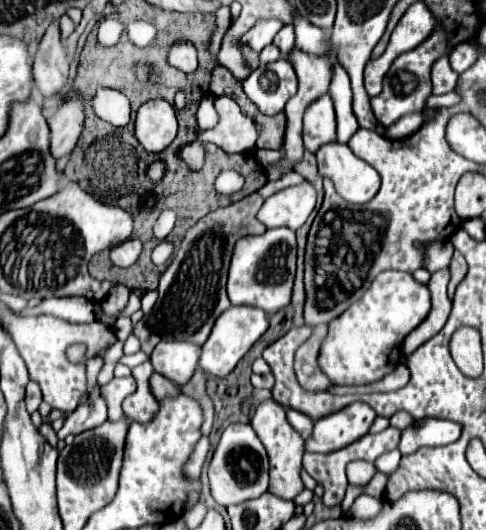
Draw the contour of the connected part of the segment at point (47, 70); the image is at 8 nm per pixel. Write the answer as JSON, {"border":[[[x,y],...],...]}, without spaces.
{"border":[[[56,20],[44,32],[38,52],[34,54],[32,76],[34,76],[36,88],[40,88],[44,96],[52,96],[66,86],[68,60],[60,38],[60,26]]]}

